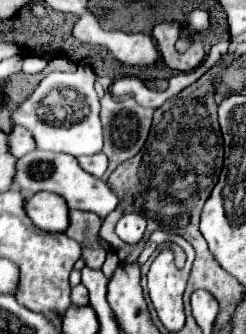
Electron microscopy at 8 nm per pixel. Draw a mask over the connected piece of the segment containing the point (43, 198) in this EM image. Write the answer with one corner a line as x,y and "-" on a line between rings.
35,193
25,201
25,211
31,221
49,233
65,231
69,227
69,207
55,193

